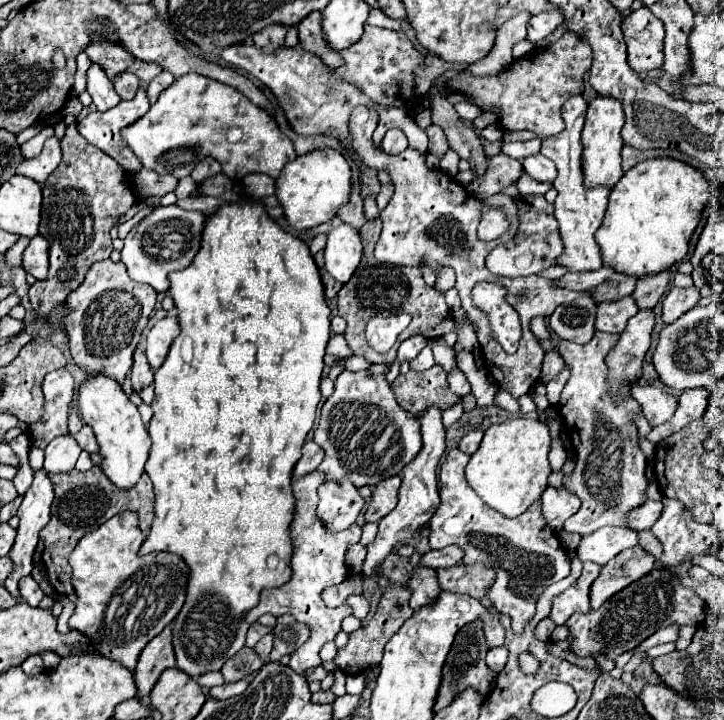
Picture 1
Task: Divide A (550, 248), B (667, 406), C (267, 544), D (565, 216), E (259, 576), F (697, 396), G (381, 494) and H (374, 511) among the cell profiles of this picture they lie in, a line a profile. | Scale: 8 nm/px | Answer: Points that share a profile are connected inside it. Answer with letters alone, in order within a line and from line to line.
A
B
C E
D
F
G H

